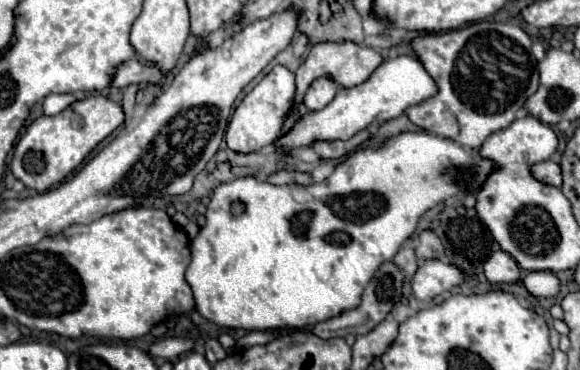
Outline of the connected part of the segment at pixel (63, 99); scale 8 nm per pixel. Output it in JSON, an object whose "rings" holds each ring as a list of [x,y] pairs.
{"rings":[[[50,94],[46,100],[44,100],[44,114],[52,116],[52,114],[58,114],[62,112],[64,108],[68,108],[72,102],[76,102],[78,98],[72,96],[72,94]]]}

